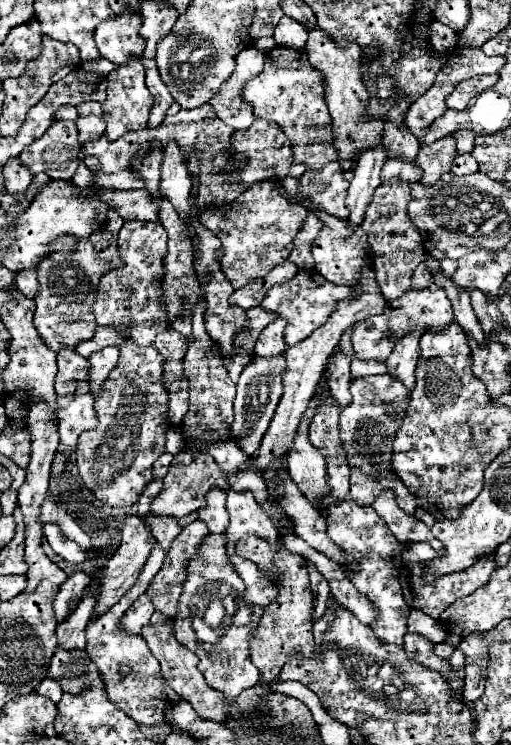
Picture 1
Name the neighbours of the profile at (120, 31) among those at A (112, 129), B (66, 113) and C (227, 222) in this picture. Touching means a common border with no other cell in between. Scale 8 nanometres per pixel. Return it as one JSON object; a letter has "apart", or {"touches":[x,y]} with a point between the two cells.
{"A":{"touches":[128,58]},"B":"apart","C":"apart"}

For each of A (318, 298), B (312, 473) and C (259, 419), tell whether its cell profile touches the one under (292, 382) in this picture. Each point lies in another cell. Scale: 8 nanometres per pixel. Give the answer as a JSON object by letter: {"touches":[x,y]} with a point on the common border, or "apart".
{"A":{"touches":[325,322]},"B":{"touches":[295,432]},"C":{"touches":[277,404]}}

